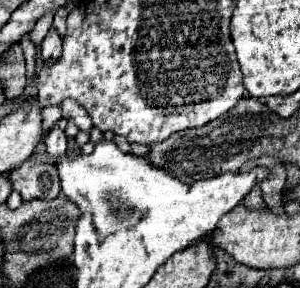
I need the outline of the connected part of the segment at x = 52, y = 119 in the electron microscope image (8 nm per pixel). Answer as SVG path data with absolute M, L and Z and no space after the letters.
M46 106L46 108L42 110L42 120L44 120L42 130L44 130L44 134L46 134L46 132L48 132L60 118L62 118L60 106Z

